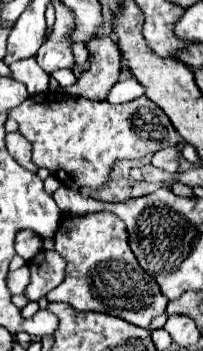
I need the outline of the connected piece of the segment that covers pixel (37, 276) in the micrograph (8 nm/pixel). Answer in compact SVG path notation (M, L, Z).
M52 250L38 252L28 264L32 272L32 284L28 284L28 288L24 290L24 296L28 298L28 302L38 302L64 280L66 262L60 254Z

